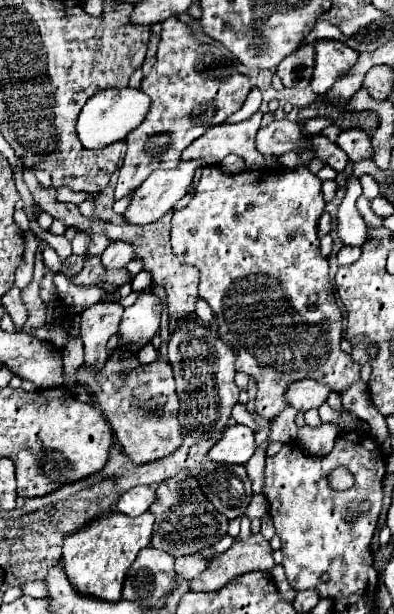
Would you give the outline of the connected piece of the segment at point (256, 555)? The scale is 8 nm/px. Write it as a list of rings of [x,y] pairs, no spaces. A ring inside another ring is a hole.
[[[262,533],[250,535],[248,539],[236,539],[228,551],[214,557],[212,563],[190,581],[190,591],[218,591],[230,579],[248,571],[266,571],[274,567],[272,547]]]

